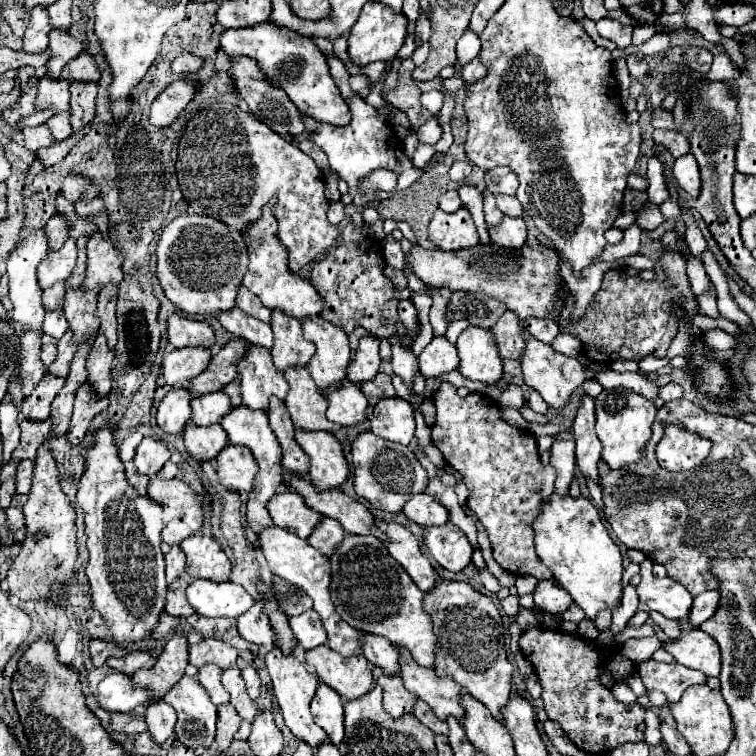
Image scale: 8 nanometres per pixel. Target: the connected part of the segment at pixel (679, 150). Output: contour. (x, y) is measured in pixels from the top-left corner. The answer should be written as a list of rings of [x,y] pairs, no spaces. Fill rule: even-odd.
[[[654,130],[652,138],[656,144],[666,146],[674,158],[680,158],[682,154],[690,154],[690,142],[688,138],[684,138],[684,134],[678,134],[678,132],[664,134],[664,130]]]

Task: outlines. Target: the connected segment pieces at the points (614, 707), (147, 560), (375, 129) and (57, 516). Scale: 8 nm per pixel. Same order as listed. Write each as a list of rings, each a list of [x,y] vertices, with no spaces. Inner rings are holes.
[[[534,626],[528,628],[520,636],[520,650],[522,654],[532,662],[534,672],[542,686],[542,700],[544,708],[550,720],[556,720],[564,734],[572,740],[576,748],[580,748],[586,754],[608,754],[616,746],[622,746],[626,742],[642,742],[644,732],[640,730],[640,724],[644,722],[644,708],[638,704],[622,704],[614,698],[612,690],[606,688],[600,682],[600,666],[606,660],[606,654],[600,652],[592,642],[580,638],[578,634],[562,632],[560,628],[548,628],[548,626]]]
[[[104,426],[96,432],[96,444],[88,450],[86,472],[78,484],[76,502],[86,512],[86,548],[90,552],[90,560],[86,566],[86,576],[92,586],[92,602],[98,612],[104,616],[112,638],[118,644],[136,642],[148,638],[158,624],[158,616],[164,610],[166,598],[166,578],[164,578],[164,556],[160,552],[160,532],[166,526],[164,508],[148,498],[142,498],[124,476],[124,464],[118,458],[118,450],[114,446],[114,430]]]
[[[326,54],[326,62],[328,62],[328,66],[330,66],[330,74],[332,74],[332,78],[334,78],[340,94],[342,94],[342,98],[346,100],[346,104],[348,104],[348,108],[350,108],[350,112],[352,112],[352,122],[350,122],[348,126],[318,124],[316,132],[310,134],[310,140],[312,140],[314,144],[318,144],[318,146],[326,152],[332,170],[350,186],[350,196],[354,198],[354,206],[378,204],[380,200],[392,198],[396,192],[412,186],[424,172],[422,172],[422,170],[416,170],[416,168],[412,166],[412,162],[404,156],[402,144],[400,144],[400,140],[396,140],[396,134],[394,134],[392,126],[390,126],[388,122],[380,120],[380,118],[376,116],[376,108],[372,108],[370,104],[366,104],[366,100],[360,98],[360,96],[350,88],[350,84],[348,84],[350,74],[344,70],[344,64],[342,64],[336,56],[332,56],[332,54]],[[376,168],[386,168],[386,170],[396,172],[396,176],[398,176],[396,188],[394,188],[392,192],[376,192],[376,194],[370,194],[370,196],[360,194],[360,192],[358,192],[358,184],[362,182],[362,178],[364,178],[366,174],[370,174],[370,172],[376,170]]]
[[[42,444],[38,448],[36,464],[34,464],[34,482],[28,496],[28,502],[24,506],[26,516],[26,540],[22,544],[22,550],[14,564],[8,570],[8,584],[10,594],[20,600],[38,600],[46,598],[48,594],[58,594],[60,584],[64,580],[70,580],[76,574],[76,510],[70,504],[68,496],[60,488],[60,474],[56,468],[56,460],[48,448],[48,444]],[[52,584],[58,588],[52,590]]]

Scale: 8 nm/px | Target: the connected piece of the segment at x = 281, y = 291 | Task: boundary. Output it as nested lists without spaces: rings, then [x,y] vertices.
[[[264,210],[260,222],[256,226],[250,226],[244,240],[250,250],[250,264],[248,274],[244,276],[244,286],[256,296],[260,296],[264,306],[268,306],[270,310],[282,310],[296,320],[312,318],[322,312],[324,300],[314,290],[314,286],[302,280],[298,274],[288,274],[288,252],[276,238],[276,218],[272,218],[270,210]]]

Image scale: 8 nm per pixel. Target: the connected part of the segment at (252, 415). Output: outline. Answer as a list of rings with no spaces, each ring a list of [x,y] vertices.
[[[240,406],[240,408],[234,408],[232,414],[228,414],[228,418],[222,418],[220,426],[226,430],[228,434],[228,440],[232,444],[242,444],[242,446],[248,446],[258,462],[258,474],[254,478],[254,488],[248,496],[248,508],[246,508],[246,524],[248,528],[254,530],[254,534],[260,534],[262,530],[270,528],[272,526],[272,518],[266,510],[266,502],[278,492],[278,488],[282,486],[282,480],[284,480],[284,474],[282,474],[282,450],[280,450],[280,444],[278,444],[278,438],[274,436],[274,432],[270,430],[268,426],[268,416],[264,412],[252,412],[248,410],[246,406]]]

